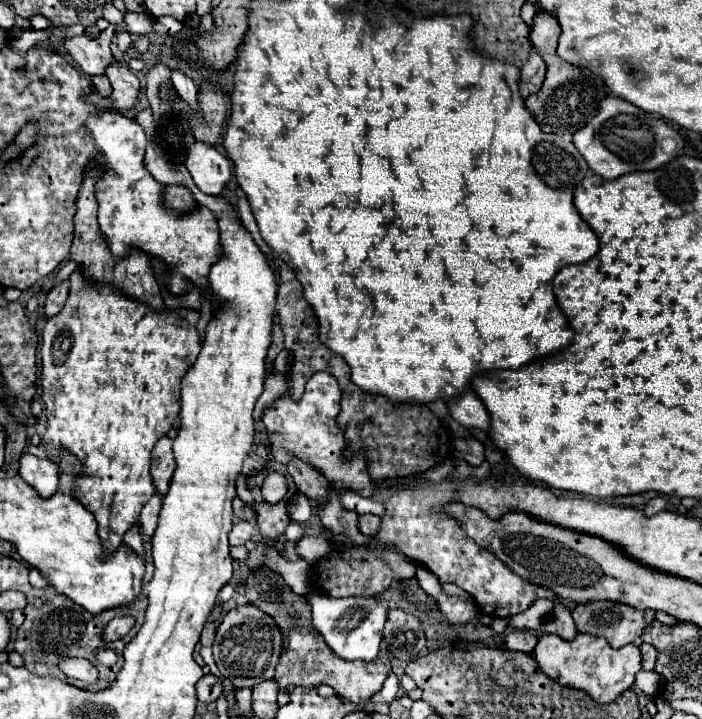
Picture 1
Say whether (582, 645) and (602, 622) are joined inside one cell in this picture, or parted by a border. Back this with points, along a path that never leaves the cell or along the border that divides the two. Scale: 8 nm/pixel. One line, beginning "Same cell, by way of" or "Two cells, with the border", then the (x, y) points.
Two cells, with the border (578, 633), (590, 634), (594, 637), (603, 637), (613, 648), (616, 649), (622, 648), (623, 646), (633, 643)

